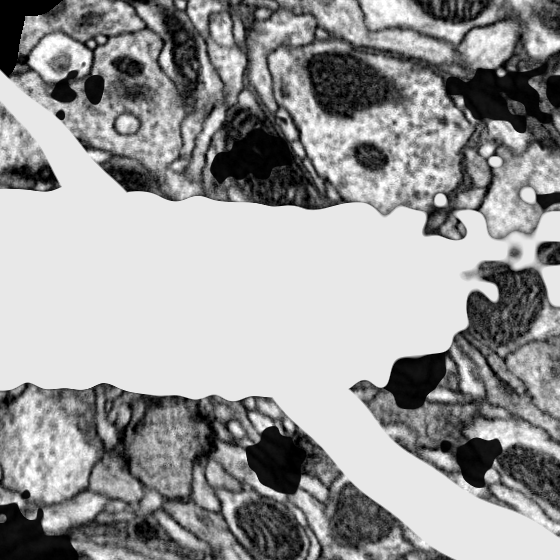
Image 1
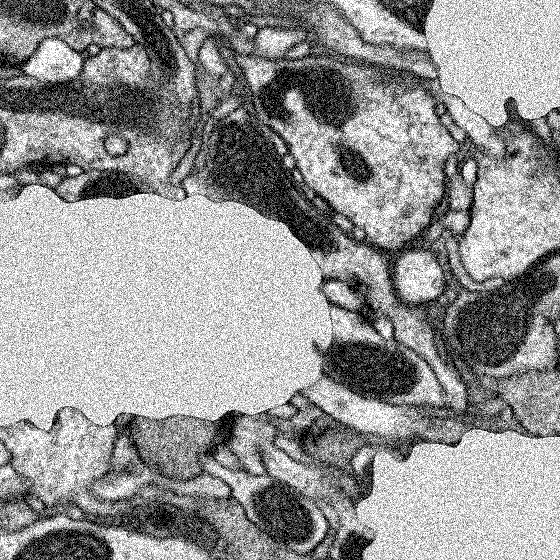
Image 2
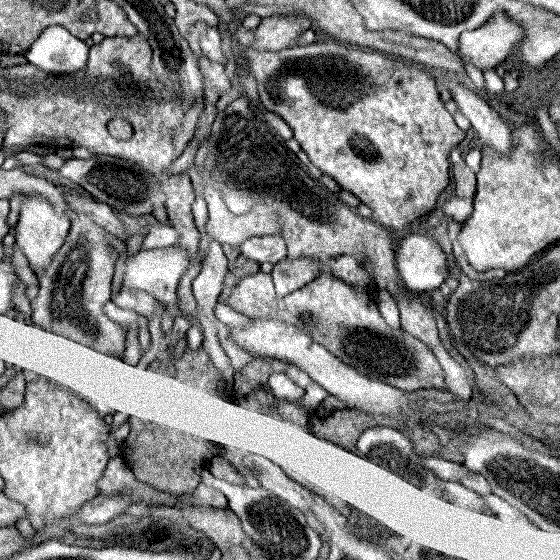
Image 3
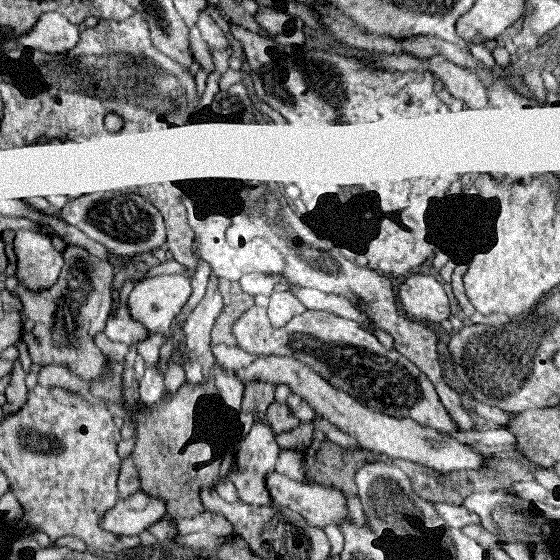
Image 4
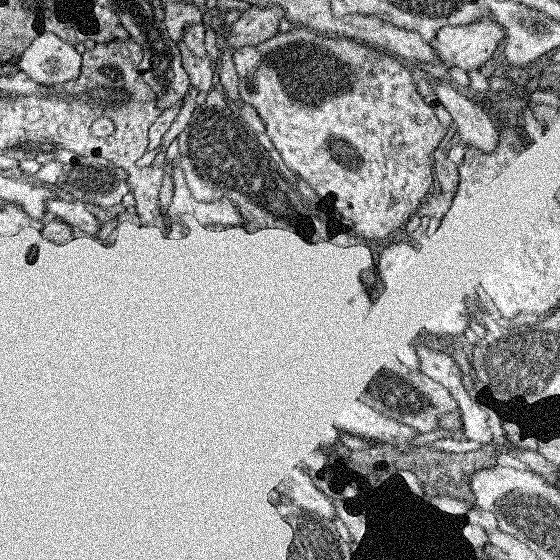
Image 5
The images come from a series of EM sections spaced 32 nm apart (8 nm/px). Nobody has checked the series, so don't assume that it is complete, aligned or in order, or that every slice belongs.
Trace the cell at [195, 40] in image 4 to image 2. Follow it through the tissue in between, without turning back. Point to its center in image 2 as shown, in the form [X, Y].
[209, 102]

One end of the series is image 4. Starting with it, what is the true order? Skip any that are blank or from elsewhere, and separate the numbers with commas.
4, 2, 3, 5, 1

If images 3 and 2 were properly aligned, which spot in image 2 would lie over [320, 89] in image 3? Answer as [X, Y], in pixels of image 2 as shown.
[315, 104]

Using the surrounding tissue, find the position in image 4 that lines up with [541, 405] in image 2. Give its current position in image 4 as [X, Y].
[544, 437]

